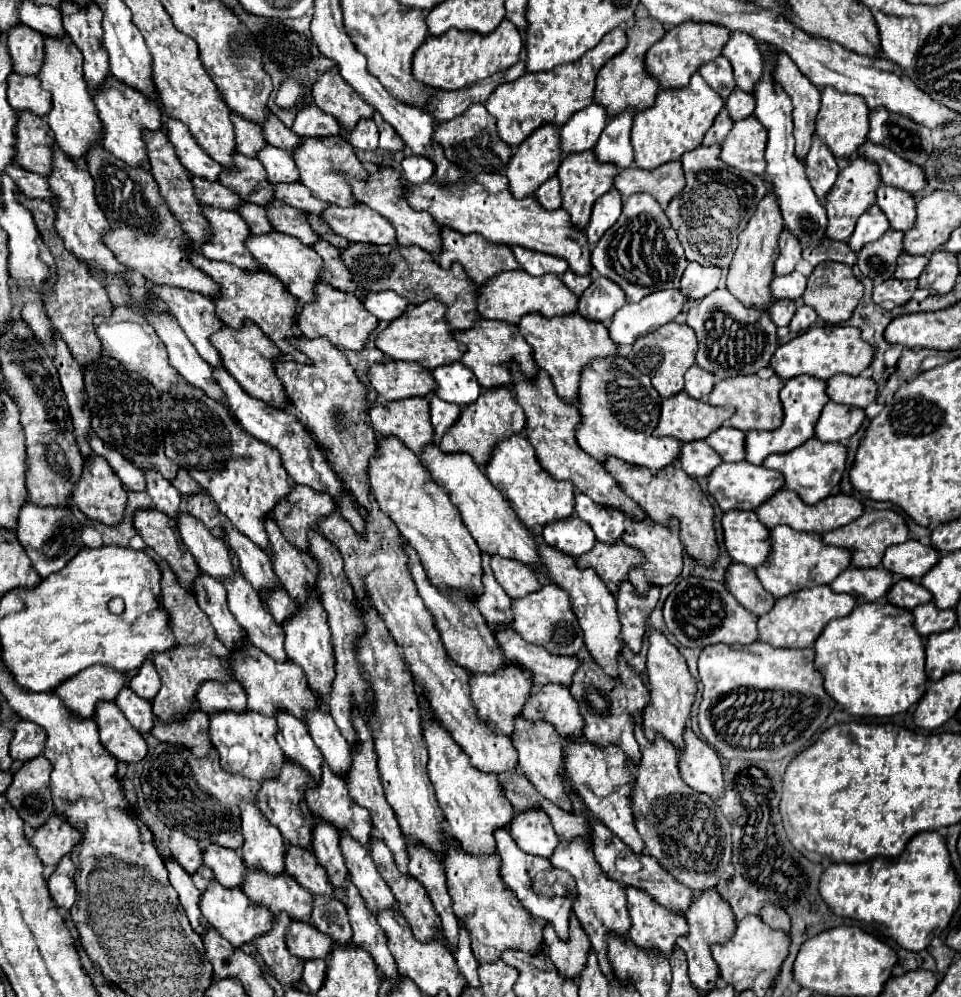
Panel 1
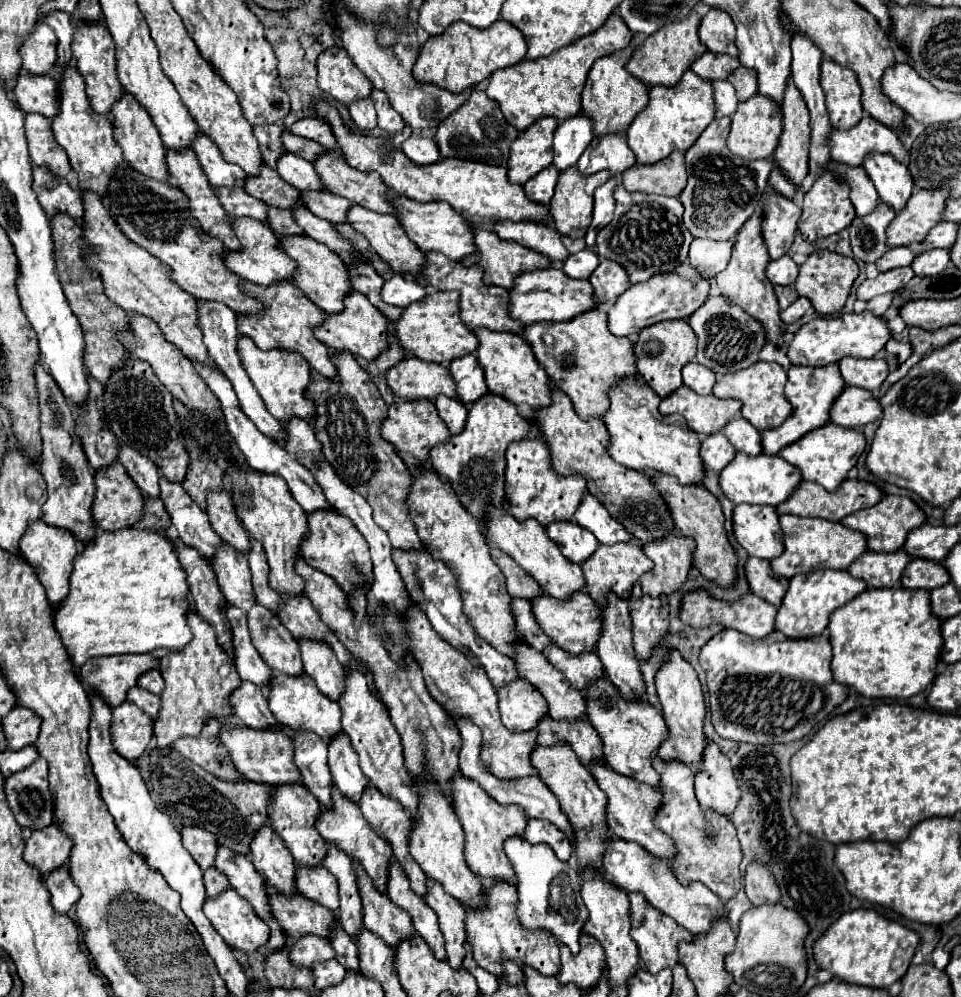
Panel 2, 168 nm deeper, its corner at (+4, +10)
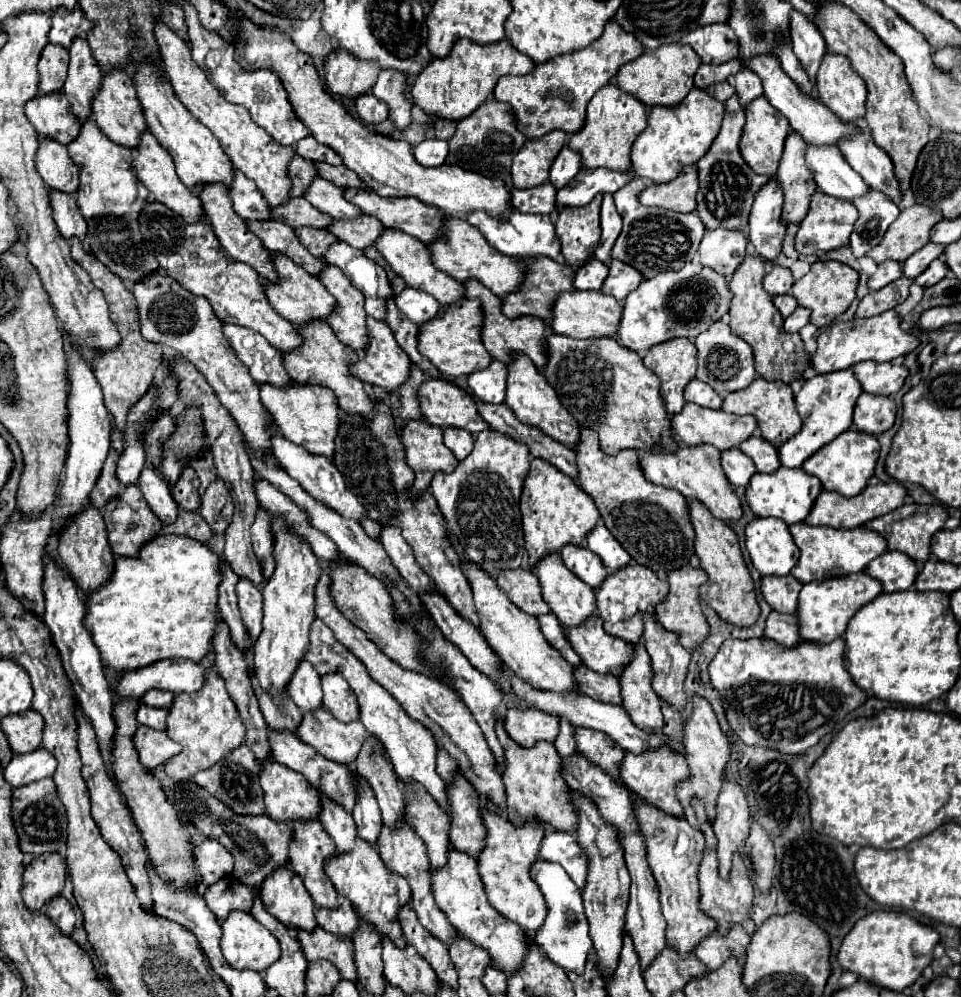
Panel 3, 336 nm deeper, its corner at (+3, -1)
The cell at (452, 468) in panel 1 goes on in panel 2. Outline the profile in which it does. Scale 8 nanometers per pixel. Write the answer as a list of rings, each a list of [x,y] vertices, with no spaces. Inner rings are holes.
[[[493,510],[487,516],[485,524],[487,524],[485,538],[489,540],[489,544],[509,554],[525,572],[533,576],[533,580],[537,580],[537,584],[541,584],[545,594],[559,600],[569,600],[573,592],[579,592],[585,586],[581,564],[573,564],[571,560],[565,560],[559,546],[553,544],[553,540],[549,540],[545,528],[537,520],[529,518],[519,524],[511,514],[507,514],[507,510]]]

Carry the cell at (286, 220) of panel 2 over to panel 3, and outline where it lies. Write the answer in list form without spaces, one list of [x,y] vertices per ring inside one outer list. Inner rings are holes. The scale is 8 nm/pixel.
[[[298,227],[296,237],[314,257],[322,257],[322,251],[326,251],[326,247],[336,241],[336,237],[330,235],[326,229],[310,229],[310,227]]]

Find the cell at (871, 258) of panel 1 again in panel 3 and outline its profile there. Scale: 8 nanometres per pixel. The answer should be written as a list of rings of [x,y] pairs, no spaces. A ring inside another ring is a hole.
[[[870,189],[870,193],[862,199],[854,199],[852,203],[860,211],[860,219],[852,231],[850,249],[854,257],[860,259],[882,241],[886,229],[898,217],[900,209],[890,199],[886,199],[886,195],[874,189]]]

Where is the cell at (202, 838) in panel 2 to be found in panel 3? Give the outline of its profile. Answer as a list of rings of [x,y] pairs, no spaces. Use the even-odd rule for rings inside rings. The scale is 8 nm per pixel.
[[[208,839],[194,847],[194,865],[202,877],[200,885],[208,887],[208,885],[216,883],[218,879],[230,875],[234,861],[224,845],[220,845],[214,839]]]

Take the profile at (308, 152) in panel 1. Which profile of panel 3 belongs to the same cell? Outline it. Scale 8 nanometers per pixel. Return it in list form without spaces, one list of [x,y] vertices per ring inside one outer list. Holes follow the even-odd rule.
[[[346,187],[344,189],[344,197],[352,205],[356,205],[358,209],[362,209],[366,215],[376,217],[382,225],[400,229],[400,231],[404,231],[404,233],[420,239],[422,243],[428,243],[430,239],[434,239],[434,231],[438,231],[438,219],[444,219],[444,215],[436,207],[424,205],[424,203],[420,203],[414,197],[404,197],[404,199],[398,199],[398,197],[380,197],[378,193],[370,191],[370,189],[354,189],[354,187]]]

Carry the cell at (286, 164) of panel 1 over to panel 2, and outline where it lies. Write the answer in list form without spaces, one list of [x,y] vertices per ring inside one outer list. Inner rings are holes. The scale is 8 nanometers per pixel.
[[[287,152],[285,156],[279,158],[277,172],[283,180],[287,180],[291,186],[295,186],[299,190],[325,190],[313,164],[291,152]]]

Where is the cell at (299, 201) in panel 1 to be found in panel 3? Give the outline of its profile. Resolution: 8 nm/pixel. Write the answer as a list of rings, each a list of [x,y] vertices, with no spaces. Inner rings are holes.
[[[358,215],[354,219],[336,219],[326,227],[334,237],[348,243],[350,247],[366,249],[374,243],[374,239],[382,233],[384,225],[370,215]]]

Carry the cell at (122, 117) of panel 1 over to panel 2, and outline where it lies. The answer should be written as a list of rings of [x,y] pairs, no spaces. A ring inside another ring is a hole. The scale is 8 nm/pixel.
[[[123,94],[123,98],[113,106],[113,126],[115,126],[115,140],[117,144],[123,148],[123,156],[125,160],[131,164],[133,170],[153,178],[153,180],[161,180],[167,182],[169,180],[169,170],[167,170],[167,148],[155,128],[155,124],[151,122],[151,116],[145,112],[145,108],[129,94]]]

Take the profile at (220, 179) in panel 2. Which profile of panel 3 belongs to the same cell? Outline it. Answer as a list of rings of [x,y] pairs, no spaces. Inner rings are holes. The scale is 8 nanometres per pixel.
[[[234,169],[232,183],[228,185],[228,197],[232,201],[234,211],[242,219],[270,219],[270,205],[262,199],[260,191],[254,187],[254,181],[246,179],[242,171]]]

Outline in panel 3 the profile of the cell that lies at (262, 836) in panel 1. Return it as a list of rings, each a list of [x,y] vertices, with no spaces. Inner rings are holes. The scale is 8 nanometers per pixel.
[[[286,867],[272,871],[260,885],[260,899],[266,905],[266,911],[286,927],[298,927],[304,931],[316,927],[314,901],[294,871]]]

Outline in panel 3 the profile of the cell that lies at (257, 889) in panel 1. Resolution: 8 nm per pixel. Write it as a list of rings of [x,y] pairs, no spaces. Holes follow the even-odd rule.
[[[320,927],[312,929],[312,931],[300,931],[296,929],[298,933],[298,941],[302,945],[302,951],[306,955],[308,961],[318,961],[318,959],[328,959],[336,965],[336,969],[340,971],[340,975],[344,979],[350,979],[354,981],[358,975],[354,971],[354,961],[352,961],[352,947],[350,947],[350,937],[342,937],[342,935],[334,935],[334,933],[328,933],[328,931],[322,931]]]

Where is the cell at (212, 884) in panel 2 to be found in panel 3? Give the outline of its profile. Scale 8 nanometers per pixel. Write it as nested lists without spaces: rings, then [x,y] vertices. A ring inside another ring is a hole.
[[[232,877],[220,879],[218,883],[210,885],[204,893],[204,899],[206,899],[208,907],[212,909],[212,913],[218,917],[218,921],[226,919],[226,915],[232,909],[250,911],[252,897],[254,897],[254,889],[244,883],[238,883]]]

